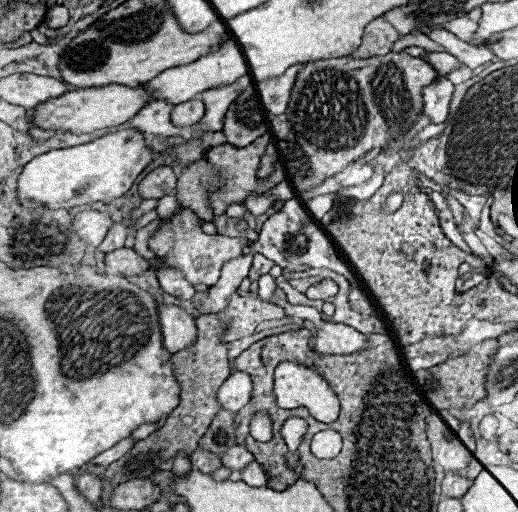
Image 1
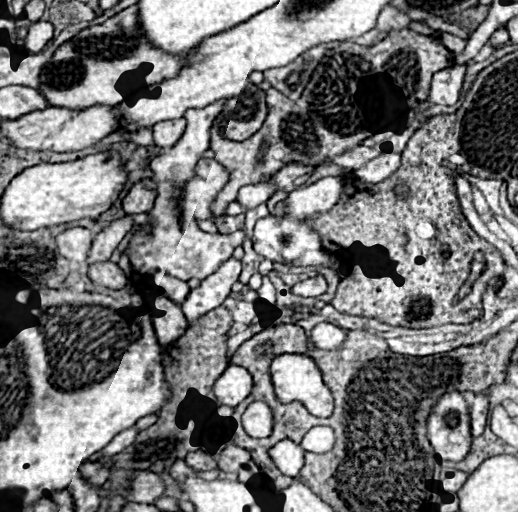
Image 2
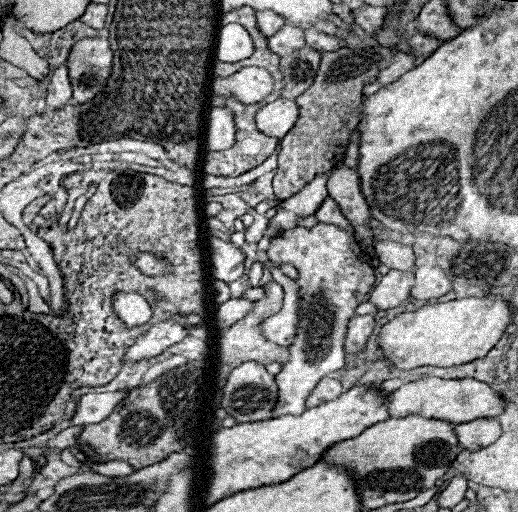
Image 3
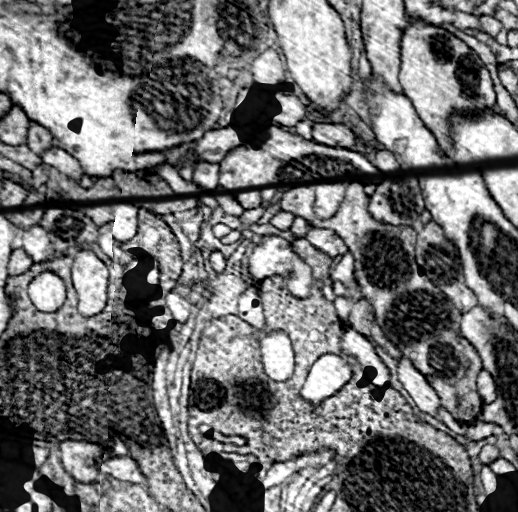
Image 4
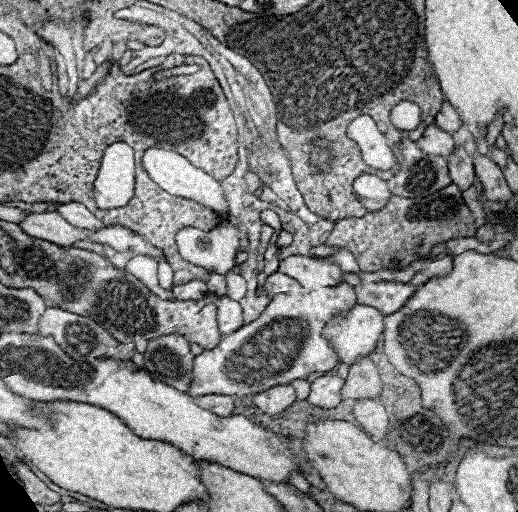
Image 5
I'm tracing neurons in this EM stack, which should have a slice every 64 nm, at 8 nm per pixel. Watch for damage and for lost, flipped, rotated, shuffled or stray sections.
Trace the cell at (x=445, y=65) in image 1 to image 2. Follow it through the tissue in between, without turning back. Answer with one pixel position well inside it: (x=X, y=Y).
(x=454, y=43)

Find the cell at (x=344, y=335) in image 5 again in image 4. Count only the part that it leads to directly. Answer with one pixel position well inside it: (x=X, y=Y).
(x=212, y=147)

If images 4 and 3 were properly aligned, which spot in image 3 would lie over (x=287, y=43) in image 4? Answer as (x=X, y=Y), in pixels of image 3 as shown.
(x=461, y=303)

